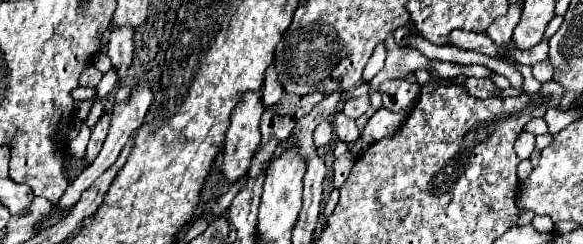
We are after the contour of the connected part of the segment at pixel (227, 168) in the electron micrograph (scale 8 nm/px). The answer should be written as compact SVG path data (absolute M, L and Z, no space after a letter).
M245 93L233 109L231 125L225 135L225 159L221 165L229 183L243 177L251 165L251 157L261 143L259 119L265 113L261 93Z

